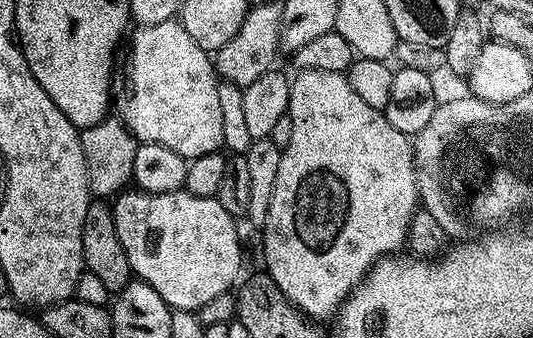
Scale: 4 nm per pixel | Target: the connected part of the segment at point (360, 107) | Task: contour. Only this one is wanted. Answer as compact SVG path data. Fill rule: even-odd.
M312 69L311 71L298 71L295 76L290 79L290 110L288 112L292 121L292 137L289 139L288 145L282 148L280 169L276 169L276 185L272 189L272 201L268 204L268 217L260 227L262 255L266 258L264 271L265 274L272 277L276 289L280 289L280 293L284 293L286 300L296 310L301 311L307 319L311 321L333 320L338 314L339 307L348 298L350 292L362 282L370 268L379 259L393 256L407 246L406 234L414 212L420 207L416 173L414 172L414 144L411 136L400 133L400 129L395 129L391 125L385 113L372 109L372 105L368 105L356 94L356 89L352 89L352 85L343 72Z

